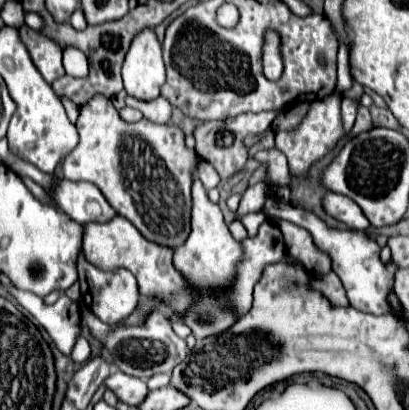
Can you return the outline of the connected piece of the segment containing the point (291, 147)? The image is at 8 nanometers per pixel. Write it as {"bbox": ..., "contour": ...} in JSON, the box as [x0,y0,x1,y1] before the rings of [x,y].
{"bbox":[276,92,344,175],"contour":[[[337,92],[330,94],[324,99],[312,101],[308,113],[304,115],[304,119],[300,121],[300,125],[296,129],[290,131],[276,131],[276,149],[280,149],[290,165],[290,171],[294,175],[304,175],[306,169],[322,159],[336,143],[338,139],[344,135],[342,129],[342,117],[340,117],[341,95]]]}

